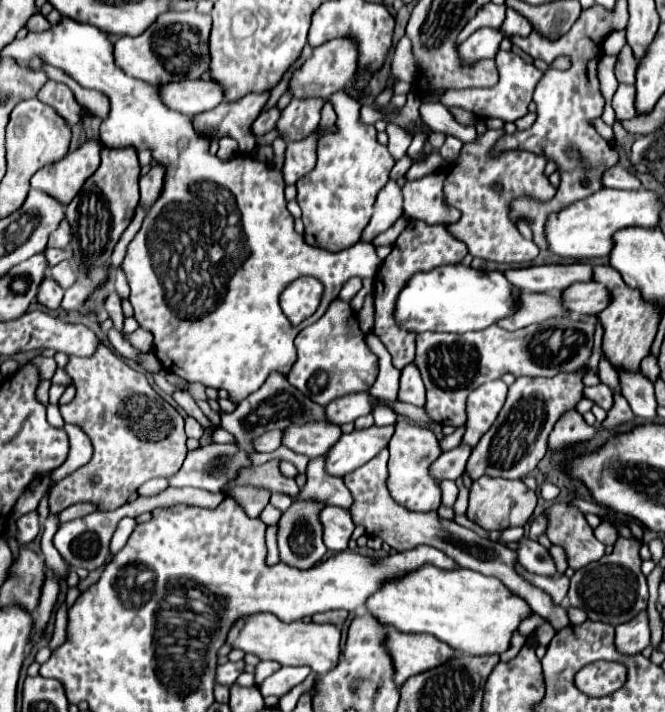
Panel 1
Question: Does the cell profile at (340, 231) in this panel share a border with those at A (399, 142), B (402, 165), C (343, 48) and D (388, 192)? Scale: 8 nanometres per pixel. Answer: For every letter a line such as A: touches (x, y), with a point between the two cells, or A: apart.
A: touches (390, 153)
B: touches (391, 170)
C: touches (334, 91)
D: touches (373, 208)

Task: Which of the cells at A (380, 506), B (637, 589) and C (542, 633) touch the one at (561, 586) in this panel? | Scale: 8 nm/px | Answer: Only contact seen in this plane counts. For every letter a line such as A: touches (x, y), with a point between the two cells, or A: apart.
A: touches (537, 586)
B: touches (567, 591)
C: apart

